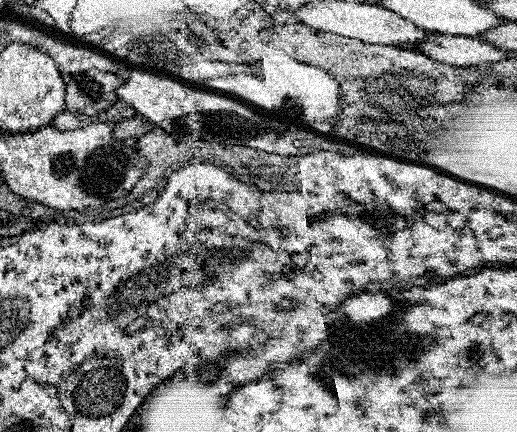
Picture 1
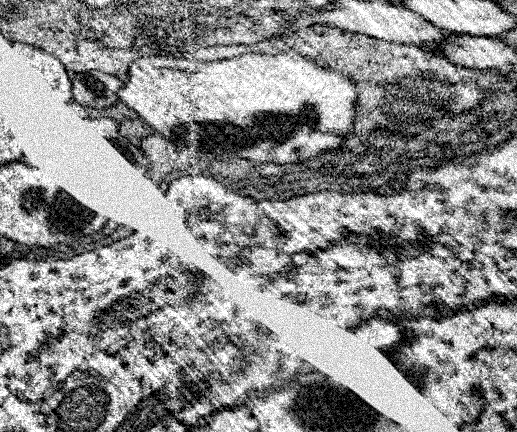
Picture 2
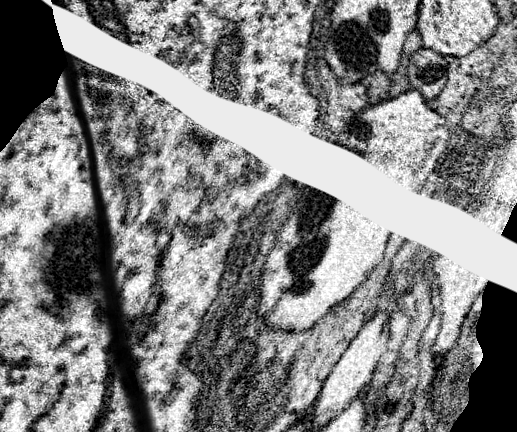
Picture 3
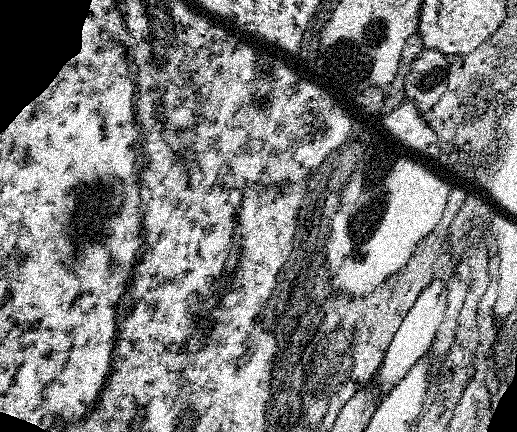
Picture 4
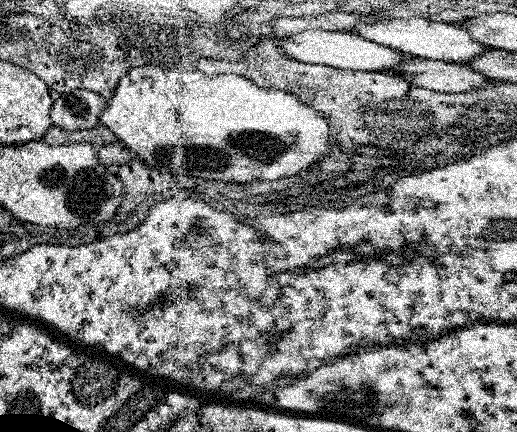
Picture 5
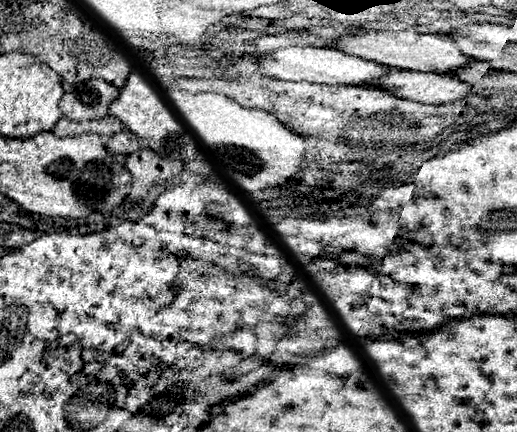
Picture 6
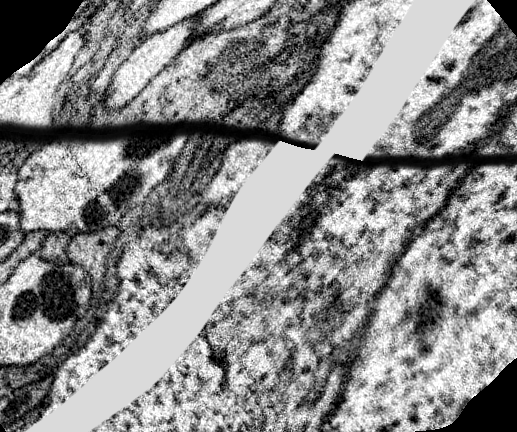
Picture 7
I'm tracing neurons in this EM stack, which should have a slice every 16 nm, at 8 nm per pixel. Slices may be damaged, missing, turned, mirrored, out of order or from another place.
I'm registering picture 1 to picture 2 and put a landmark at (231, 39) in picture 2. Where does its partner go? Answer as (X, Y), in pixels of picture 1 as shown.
(224, 55)

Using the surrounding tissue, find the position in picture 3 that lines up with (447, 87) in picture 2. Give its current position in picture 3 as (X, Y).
(261, 427)

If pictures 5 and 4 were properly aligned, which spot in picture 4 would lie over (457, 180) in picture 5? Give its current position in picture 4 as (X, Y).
(252, 396)

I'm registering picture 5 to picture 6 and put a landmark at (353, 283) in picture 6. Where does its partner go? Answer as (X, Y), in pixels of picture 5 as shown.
(369, 272)

